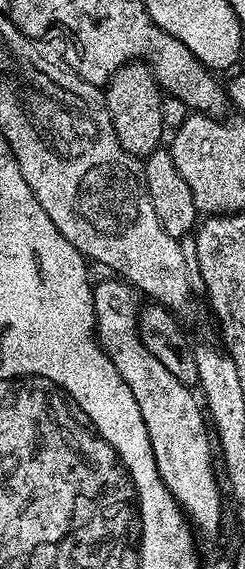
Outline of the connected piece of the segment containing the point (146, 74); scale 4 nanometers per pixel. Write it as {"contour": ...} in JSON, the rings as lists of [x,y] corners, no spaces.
{"contour":[[[131,61],[128,65],[122,65],[111,78],[107,80],[103,102],[107,104],[107,110],[113,123],[113,131],[117,131],[117,139],[121,147],[129,155],[146,159],[152,152],[160,148],[165,130],[161,123],[161,103],[164,94],[159,84],[156,83],[151,68],[141,61]]]}

